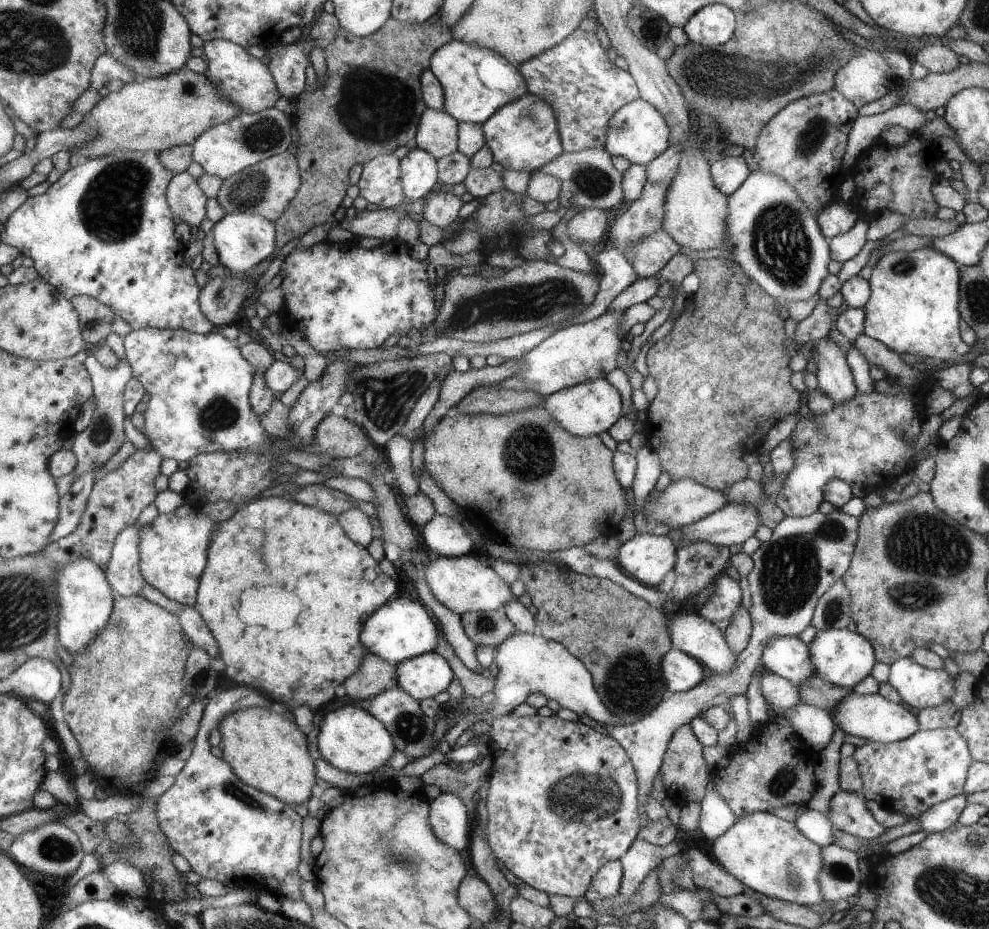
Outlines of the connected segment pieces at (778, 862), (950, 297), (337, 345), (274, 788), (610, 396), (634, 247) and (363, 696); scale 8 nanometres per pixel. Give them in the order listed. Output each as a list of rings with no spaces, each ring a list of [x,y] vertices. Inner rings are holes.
[[[756,811],[739,817],[713,841],[711,854],[744,888],[768,897],[813,906],[823,900],[819,876],[823,872],[820,846],[797,830],[792,822],[772,813]]]
[[[923,247],[914,251],[893,251],[884,254],[872,266],[868,283],[870,295],[862,308],[865,311],[862,334],[884,344],[897,354],[911,354],[924,358],[957,360],[969,352],[960,337],[958,311],[958,264],[941,251]]]
[[[398,239],[370,249],[358,244],[343,248],[339,243],[329,241],[309,248],[298,248],[286,256],[279,274],[283,276],[281,286],[287,308],[295,318],[293,328],[298,328],[317,353],[350,348],[371,350],[381,346],[395,331],[402,336],[411,328],[425,330],[438,318],[435,292],[433,288],[431,291],[429,289],[425,260],[415,260],[411,256],[411,245]]]
[[[251,707],[228,714],[220,722],[222,758],[236,771],[237,776],[252,787],[274,794],[291,806],[301,804],[311,798],[313,786],[317,782],[317,767],[309,750],[308,736],[293,720],[283,714],[275,714],[268,708]]]
[[[606,378],[585,381],[553,393],[543,400],[543,407],[569,434],[588,437],[605,432],[621,418],[619,392]]]
[[[659,230],[649,233],[633,243],[626,243],[621,254],[623,254],[625,260],[631,265],[636,278],[642,279],[643,277],[654,275],[658,270],[661,270],[669,262],[669,259],[673,258],[673,255],[679,252],[679,247],[672,239],[672,236],[669,236],[669,233]]]
[[[368,653],[355,674],[345,679],[344,690],[353,700],[371,700],[386,690],[399,687],[398,663]]]

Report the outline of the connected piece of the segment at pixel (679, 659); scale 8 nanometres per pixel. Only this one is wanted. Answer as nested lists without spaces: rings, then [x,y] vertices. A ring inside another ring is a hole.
[[[673,648],[664,654],[660,662],[660,672],[666,695],[689,690],[703,678],[699,661]]]

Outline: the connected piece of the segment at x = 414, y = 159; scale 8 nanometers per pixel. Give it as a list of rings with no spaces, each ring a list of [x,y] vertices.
[[[415,146],[400,161],[409,202],[418,201],[435,190],[440,182],[438,160],[428,150]]]

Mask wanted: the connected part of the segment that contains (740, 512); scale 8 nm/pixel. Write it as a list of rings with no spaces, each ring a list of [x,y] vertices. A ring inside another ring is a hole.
[[[727,502],[719,510],[683,527],[683,537],[678,547],[693,541],[724,547],[743,544],[747,538],[754,536],[760,526],[760,516],[754,506]]]

